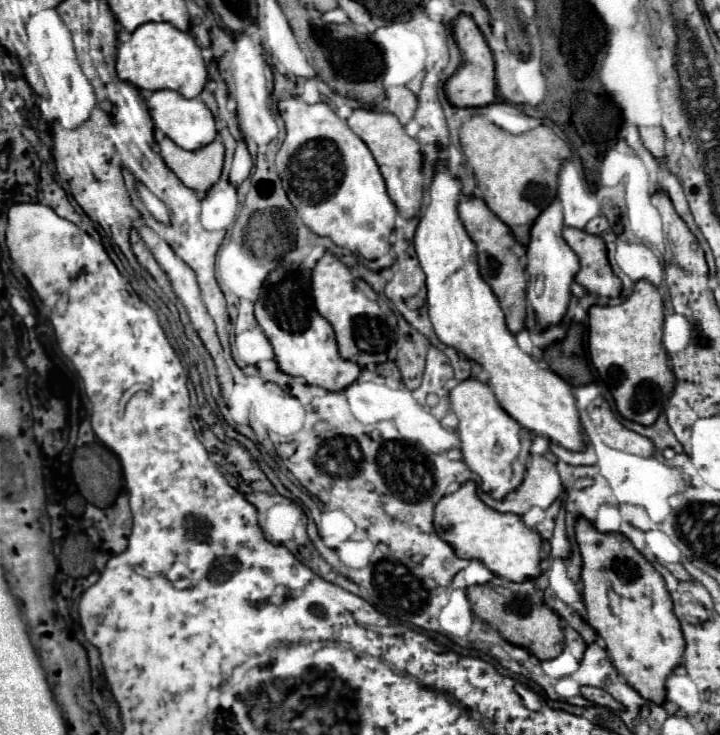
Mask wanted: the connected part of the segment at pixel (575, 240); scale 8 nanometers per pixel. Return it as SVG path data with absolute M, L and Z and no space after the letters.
M563 232L563 238L581 260L581 270L575 280L591 294L617 298L621 292L621 280L609 266L605 242L587 232Z

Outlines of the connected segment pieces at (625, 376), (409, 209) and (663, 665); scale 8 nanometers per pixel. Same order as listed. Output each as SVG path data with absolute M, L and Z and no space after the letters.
M639 280L633 294L619 306L589 308L591 360L611 390L619 414L645 426L653 424L665 410L675 386L675 374L669 366L667 350L663 348L663 318L663 298L647 280Z
M359 108L359 110L353 110L347 124L371 150L371 154L385 178L389 198L397 206L399 216L415 218L423 204L423 186L425 186L423 170L421 170L423 154L421 154L419 142L415 138L407 136L403 124L399 124L399 120L395 120L395 116L391 116L389 112L375 112L375 110Z
M577 520L577 544L579 544L579 552L581 552L581 558L583 558L583 572L581 572L581 582L585 586L583 590L583 604L587 608L587 624L593 626L597 630L597 634L605 640L605 648L607 648L607 654L609 658L613 660L613 666L619 670L619 674L623 674L623 678L627 680L627 684L631 688L635 688L645 700L651 700L655 704L663 704L665 702L665 680L667 676L681 664L681 658L683 658L683 650L685 650L685 638L683 638L683 632L681 632L681 626L679 626L679 620L677 616L673 614L673 602L671 602L671 594L667 592L667 586L665 586L665 580L663 576L653 568L653 564L621 534L601 534L595 526L591 526L591 522L587 520Z

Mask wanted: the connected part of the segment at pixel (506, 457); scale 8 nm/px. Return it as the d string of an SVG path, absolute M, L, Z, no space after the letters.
M467 378L463 382L459 382L451 394L449 394L453 412L459 418L459 438L461 438L461 450L463 450L463 460L465 464L481 476L481 488L501 500L505 498L509 492L513 492L521 480L523 480L523 472L525 472L525 464L529 458L529 450L531 450L531 438L529 432L517 424L515 420L511 420L511 416L507 416L507 412L503 412L503 408L499 406L499 402L495 400L491 388L477 380L477 378Z

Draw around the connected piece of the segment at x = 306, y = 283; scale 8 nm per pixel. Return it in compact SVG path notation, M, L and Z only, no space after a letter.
M279 264L279 268L267 276L263 292L255 302L255 320L269 338L277 368L281 372L289 376L301 376L307 384L323 386L331 392L347 388L361 374L361 368L355 362L343 360L339 356L333 326L315 310L311 296L311 270Z

